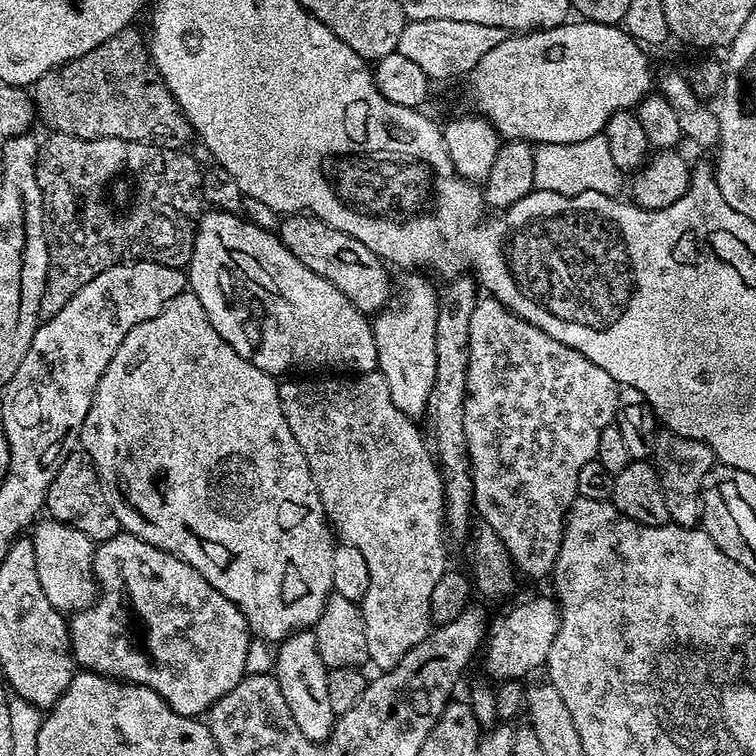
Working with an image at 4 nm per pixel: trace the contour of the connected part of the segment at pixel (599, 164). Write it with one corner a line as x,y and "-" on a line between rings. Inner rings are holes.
603,134
586,138
586,142
541,144
534,154
534,182
542,192
557,192
563,196
597,192
616,196
619,193
620,179
622,173
614,166
614,158
610,158
610,146

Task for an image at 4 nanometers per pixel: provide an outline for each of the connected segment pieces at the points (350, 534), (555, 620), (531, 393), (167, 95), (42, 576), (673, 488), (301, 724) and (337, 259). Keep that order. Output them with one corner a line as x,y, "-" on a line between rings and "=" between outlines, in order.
378,370
374,372
366,372
357,375
355,378
332,378
336,380
316,380
320,378
296,378
293,384
286,384
286,382
280,384
280,400
284,404
284,413
286,414
286,422
290,426
290,434
294,434
294,438
298,442
298,446
302,450
302,454
306,458
306,462
310,466
310,474
314,478
314,486
318,490
320,495
320,501
324,507
324,514
328,517
328,523
334,529
335,535
339,537
341,541
350,546
357,548
362,553
362,558
366,558
366,567
370,569
370,590
366,590
366,598
359,603
360,613
364,619
364,625
366,626
366,650
368,651
368,659
374,665
377,664
377,669
387,670
393,668
398,662
402,662
402,654
406,654
406,650
410,650
414,646
418,646
418,642
422,642
427,638
429,632
432,631
434,625
432,623
432,615
430,614
430,594
434,594
434,585
438,582
438,578
442,578
442,574
449,567
448,564
448,552
444,549
444,536
446,537
446,525
444,522
444,479
440,477
440,469
437,461
434,459
434,452
431,447
428,448
424,445
424,436
420,433
420,428
413,417
408,416
402,410
398,410
398,406
394,406
394,402
390,398
390,390
386,386
386,378
=
536,596
533,600
528,600
525,604
520,604
517,608
512,608
500,622
491,629
490,637
486,642
486,652
488,654
484,658
484,668
490,675
496,679
496,682
506,680
520,680
524,678
527,672
532,672
535,668
543,669
548,662
550,654
550,646
554,646
554,638
558,634
558,626
560,625
560,610
555,599
544,596
=
490,294
479,297
474,306
474,315
470,317
470,366
466,370
466,402
464,403
464,429
466,430
466,442
468,443
468,457
472,463
472,498
475,511
483,523
488,524
494,530
497,540
506,546
517,573
533,576
540,580
549,575
552,567
556,565
558,550
564,533
564,519
568,516
568,508
578,499
578,470
586,466
596,458
598,450
598,437
607,424
616,419
616,407
618,406
618,394
621,385
616,383
602,366
594,366
586,354
550,338
538,326
523,320
521,316
515,316
502,302
498,302
=
129,26
126,28
123,28
122,31
120,31
118,34
114,34
112,37
109,38
106,42
102,42
98,46
94,46
94,50
90,50
86,54
82,54
78,57
76,60
68,60
66,63
61,64
58,68
51,68
49,72
46,74
42,74
42,78
38,78
34,85
34,103
36,106
36,109
38,111
38,116
41,121
45,120
46,123
49,124
49,129
51,129
52,132
61,132
62,134
70,134
71,136
77,136
78,138
82,138
83,140
97,140
98,138
110,138
113,136
114,138
122,138
123,140
142,140
145,142
151,141
153,138
160,138
156,136
173,136
176,140
188,140
193,139
194,133
192,131
192,124
188,119
186,118
186,114
183,112
182,109
178,106
178,102
176,99
172,97
172,92
168,88
168,85
164,83
164,79
160,76
160,72
156,68
156,65
152,63
152,57
150,55
150,48
149,45
146,43
146,36
144,33
144,36
140,32
135,32
135,27
=
51,518
43,520
35,525
32,541
35,546
35,569
38,573
38,582
41,583
46,598
52,606
63,612
77,612
88,608
95,603
98,595
96,576
93,574
95,541
68,524
=
660,430
656,433
654,450
650,460
660,479
662,498
666,498
669,521
682,528
697,527
701,523
700,489
703,486
703,479
717,463
712,447
701,440
686,438
676,432
=
315,631
292,633
285,640
279,641
274,655
274,675
282,690
282,698
286,698
286,706
290,706
290,714
294,714
294,722
298,722
298,730
302,730
302,734
311,740
327,740
338,722
338,713
330,706
330,694
326,687
330,670
322,662
322,654
318,654
=
288,214
279,221
278,235
280,241
287,246
302,262
314,270
326,282
338,286
348,301
365,314
375,314
389,303
388,272
385,261
370,250
370,246
362,246
358,238
350,238
350,234
342,234
342,230
334,230
334,226
326,226
316,216
307,214

